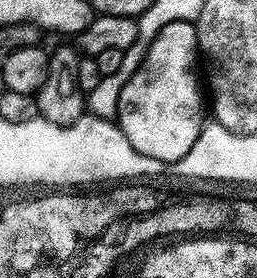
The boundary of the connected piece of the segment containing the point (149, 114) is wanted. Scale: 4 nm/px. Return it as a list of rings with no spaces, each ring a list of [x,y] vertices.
[[[194,21],[165,24],[148,46],[143,63],[119,94],[117,125],[137,152],[175,162],[193,148],[205,125],[205,94],[199,91],[200,75],[195,75],[195,61],[201,55]]]

